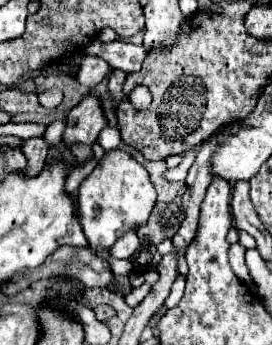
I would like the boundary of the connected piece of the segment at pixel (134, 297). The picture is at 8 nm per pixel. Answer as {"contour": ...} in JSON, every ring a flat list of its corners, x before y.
{"contour":[[143,283,138,288,132,288,128,295,125,296,125,301,129,306,135,308,143,301,143,298,150,292,150,286,147,283]]}

